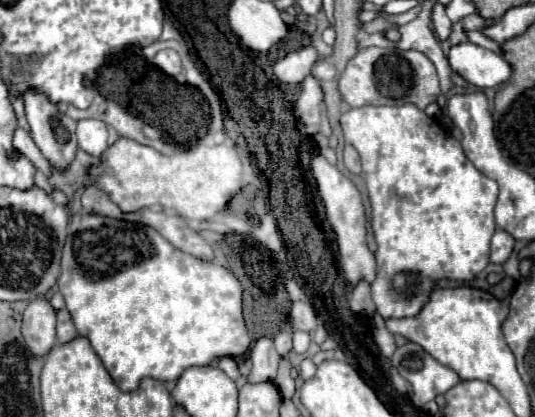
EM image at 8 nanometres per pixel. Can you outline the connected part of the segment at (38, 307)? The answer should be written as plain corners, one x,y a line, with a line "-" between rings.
39,297
27,305
27,309
23,313
21,333
23,333
27,349
35,357
47,355
49,349
53,349
57,345
55,311
43,297

